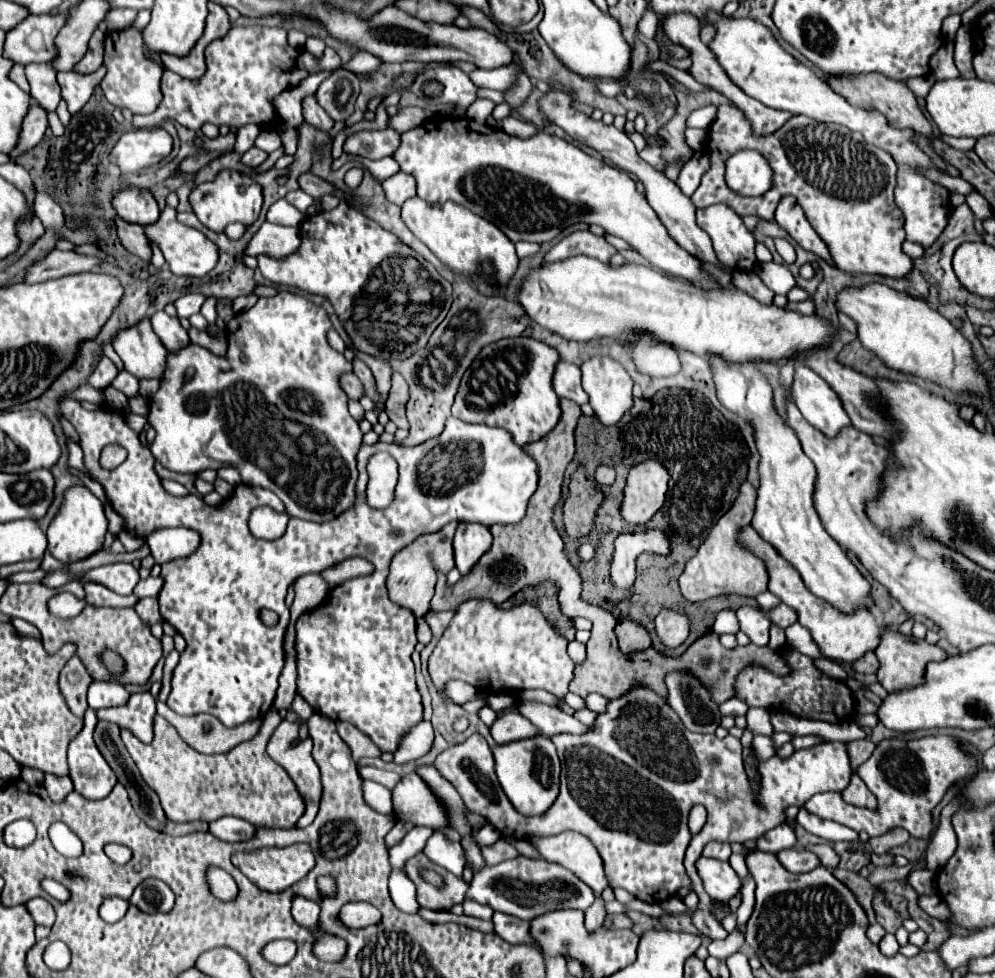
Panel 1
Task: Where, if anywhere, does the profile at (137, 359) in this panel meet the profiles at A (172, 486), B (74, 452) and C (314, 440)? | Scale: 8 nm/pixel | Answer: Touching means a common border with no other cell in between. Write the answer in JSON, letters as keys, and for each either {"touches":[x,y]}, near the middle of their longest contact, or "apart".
{"A":"apart","B":"apart","C":{"touches":[165,365]}}

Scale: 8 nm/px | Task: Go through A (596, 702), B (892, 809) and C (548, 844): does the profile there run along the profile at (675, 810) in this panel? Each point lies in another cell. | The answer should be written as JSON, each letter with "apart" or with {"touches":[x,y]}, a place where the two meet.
{"A":{"touches":[605,708]},"B":{"touches":[818,793]},"C":{"touches":[587,839]}}

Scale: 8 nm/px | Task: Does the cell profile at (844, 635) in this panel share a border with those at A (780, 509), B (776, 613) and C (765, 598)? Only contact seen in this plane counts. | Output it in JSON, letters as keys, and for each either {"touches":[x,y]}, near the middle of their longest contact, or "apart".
{"A":{"touches":[802,579]},"B":{"touches":[792,608]},"C":{"touches":[774,595]}}

